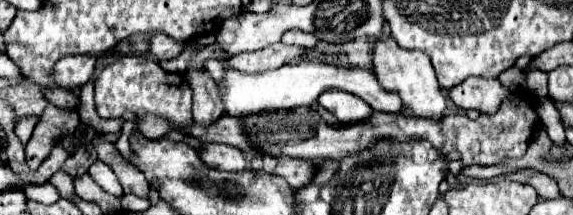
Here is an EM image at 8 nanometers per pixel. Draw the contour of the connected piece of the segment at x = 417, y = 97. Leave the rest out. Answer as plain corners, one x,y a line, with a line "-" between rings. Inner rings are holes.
383,35
377,39
375,49
373,49
373,71
385,89
399,93
407,109
405,115
423,117
423,119
443,119
447,101
437,83
433,65
425,53
403,49
397,45
397,41
391,35
389,37

